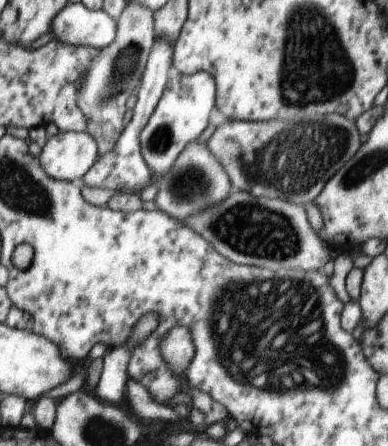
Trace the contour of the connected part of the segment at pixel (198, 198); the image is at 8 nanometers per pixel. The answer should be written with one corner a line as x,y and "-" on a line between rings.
208,142
190,143
180,153
169,172
157,176
152,182
156,186
156,195
153,199
157,211
164,212
173,220
182,221
187,216
193,216
213,204
225,200
232,191
231,181
220,161
209,152

